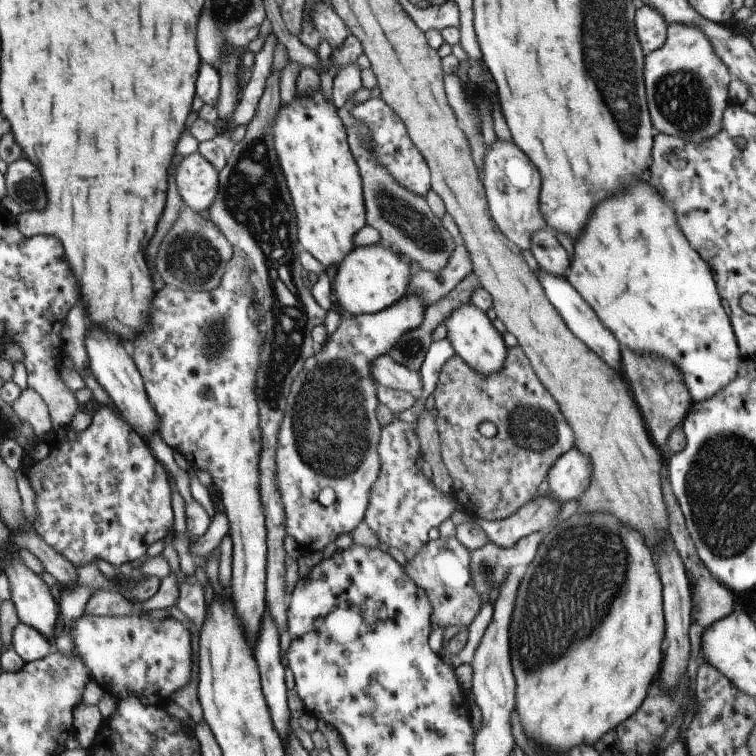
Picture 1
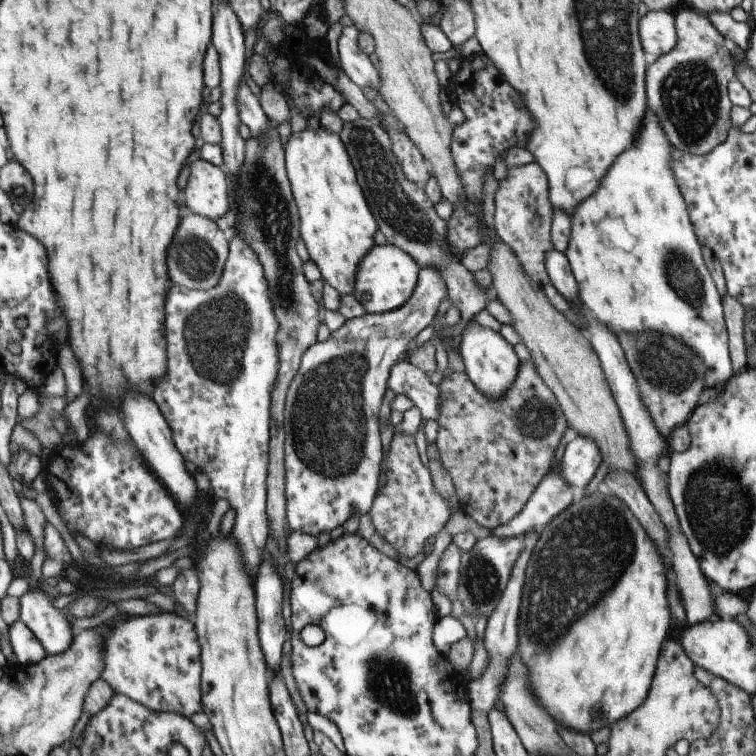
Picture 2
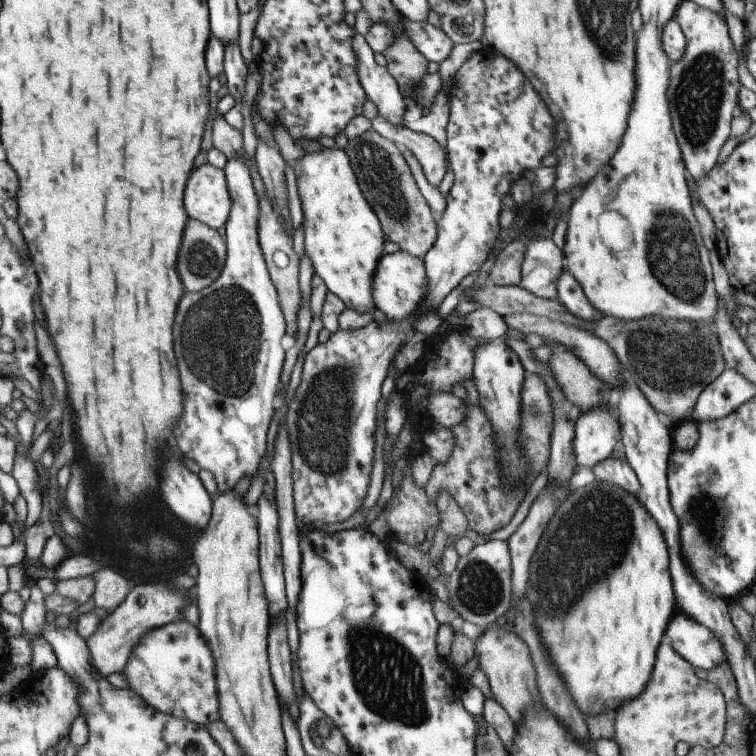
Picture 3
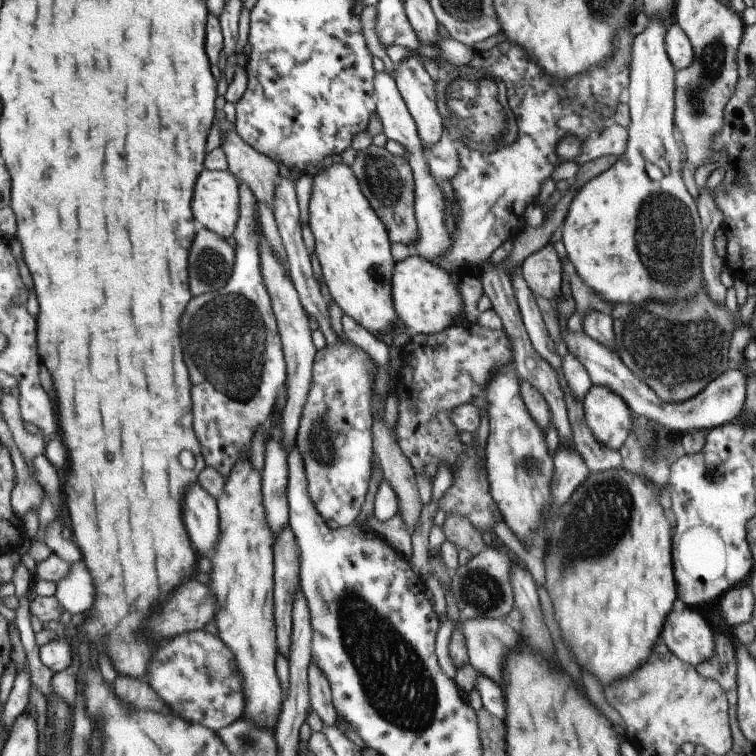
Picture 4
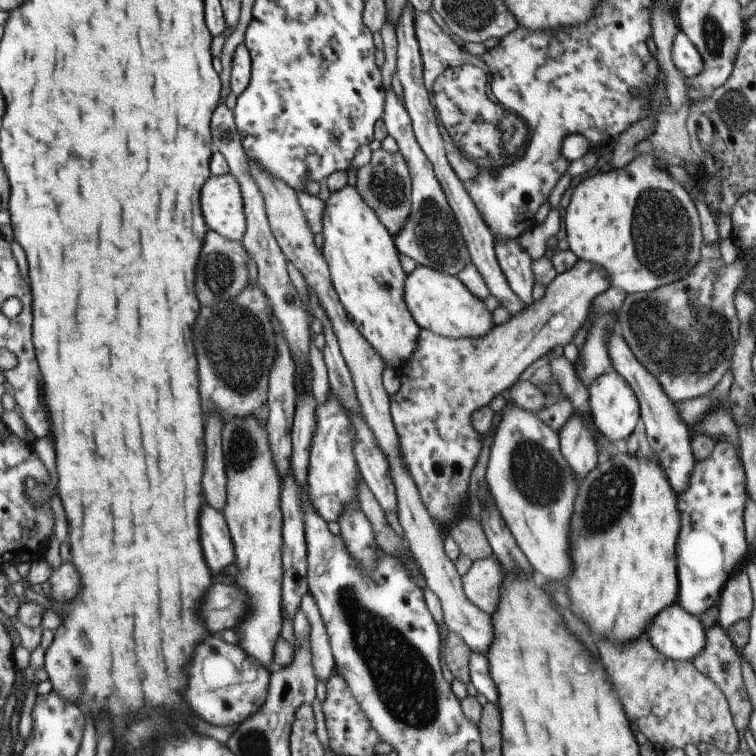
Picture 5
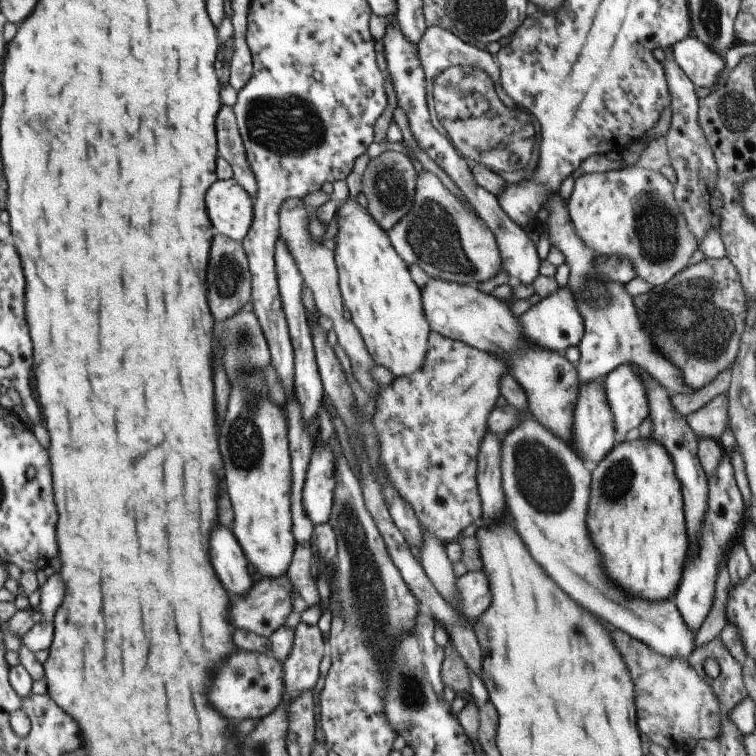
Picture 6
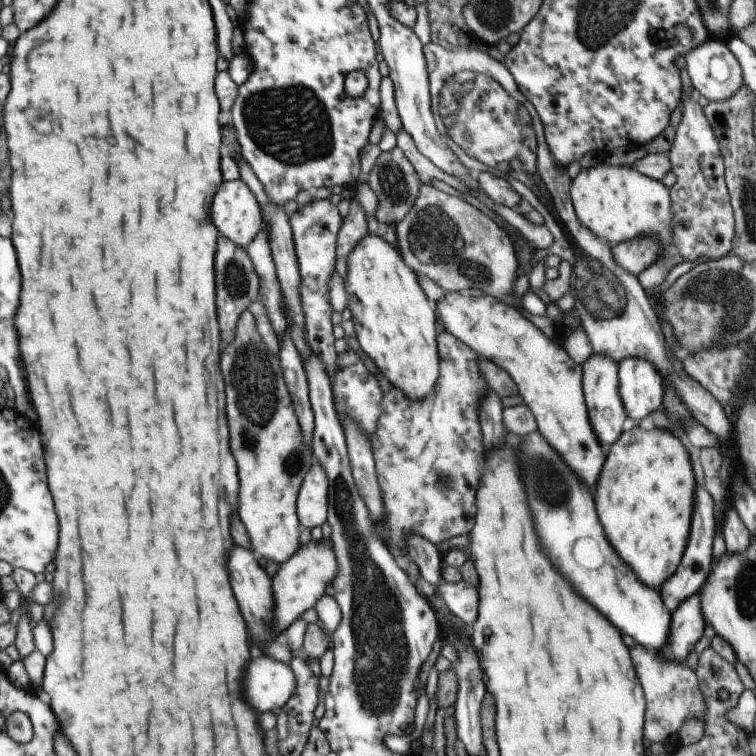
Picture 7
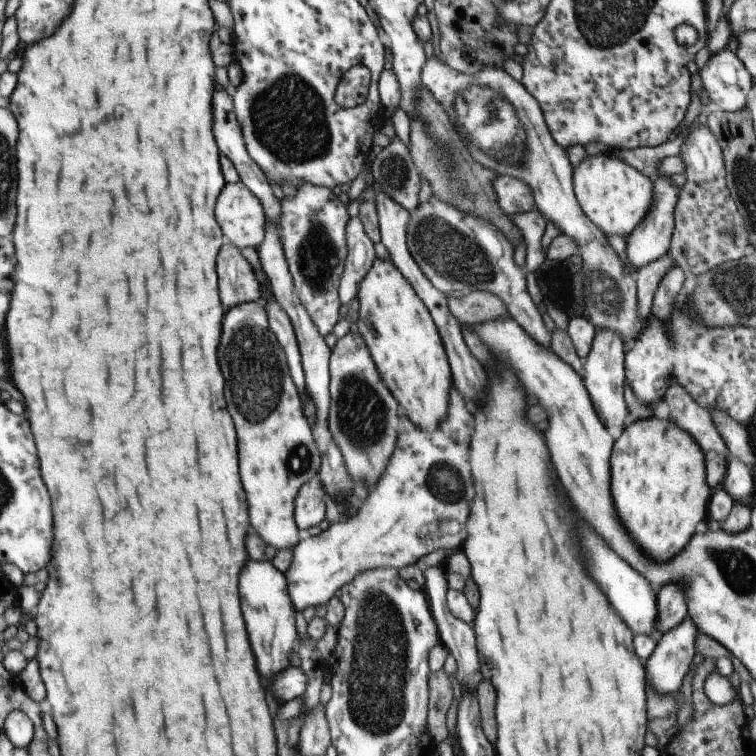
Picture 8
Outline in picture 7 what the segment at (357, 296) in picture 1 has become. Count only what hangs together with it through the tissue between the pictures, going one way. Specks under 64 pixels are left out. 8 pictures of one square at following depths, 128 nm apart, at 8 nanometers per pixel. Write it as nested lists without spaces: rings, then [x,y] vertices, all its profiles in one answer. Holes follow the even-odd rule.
[[[446,293],[442,300],[434,304],[434,308],[444,330],[474,352],[496,362],[512,376],[522,400],[536,416],[540,434],[562,456],[572,472],[578,474],[578,478],[590,488],[590,492],[594,492],[607,454],[598,442],[589,419],[583,394],[582,365],[574,362],[557,342],[546,338],[518,309],[494,297]]]

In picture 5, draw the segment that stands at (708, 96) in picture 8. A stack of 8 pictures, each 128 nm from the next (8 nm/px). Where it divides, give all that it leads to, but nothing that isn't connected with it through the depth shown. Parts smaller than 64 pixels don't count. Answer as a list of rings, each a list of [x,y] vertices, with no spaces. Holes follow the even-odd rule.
[[[681,30],[673,38],[672,56],[676,68],[686,78],[692,79],[698,76],[705,67],[702,55],[686,33]]]

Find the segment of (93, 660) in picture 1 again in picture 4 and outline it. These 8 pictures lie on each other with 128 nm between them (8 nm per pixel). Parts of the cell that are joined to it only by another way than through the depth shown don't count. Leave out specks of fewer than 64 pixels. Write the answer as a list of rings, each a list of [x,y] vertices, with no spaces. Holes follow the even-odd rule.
[[[188,632],[172,638],[166,646],[156,650],[150,668],[148,668],[148,682],[156,690],[156,694],[172,706],[176,716],[182,716],[190,722],[200,722],[202,726],[218,732],[220,728],[232,724],[242,718],[245,712],[245,698],[243,697],[243,680],[238,678],[239,670],[234,668],[234,656],[228,652],[226,644],[218,640],[218,636],[208,632]]]

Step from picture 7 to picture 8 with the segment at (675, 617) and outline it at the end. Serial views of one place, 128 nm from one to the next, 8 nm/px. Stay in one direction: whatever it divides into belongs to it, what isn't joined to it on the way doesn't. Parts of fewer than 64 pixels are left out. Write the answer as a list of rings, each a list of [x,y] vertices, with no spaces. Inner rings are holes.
[[[688,616],[677,627],[664,633],[656,640],[656,648],[653,653],[647,658],[645,665],[645,680],[647,690],[655,690],[662,697],[674,695],[678,692],[682,680],[691,670],[693,666],[692,659],[694,658],[695,642],[699,630],[693,619]]]

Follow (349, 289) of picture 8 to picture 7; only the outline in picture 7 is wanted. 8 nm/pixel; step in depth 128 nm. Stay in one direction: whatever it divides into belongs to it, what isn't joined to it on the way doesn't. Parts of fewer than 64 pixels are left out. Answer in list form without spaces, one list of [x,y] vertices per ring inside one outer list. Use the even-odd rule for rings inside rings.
[[[352,198],[352,205],[346,217],[343,218],[342,226],[338,231],[336,247],[336,271],[344,280],[347,277],[349,266],[347,265],[350,253],[358,246],[359,242],[367,235],[368,224],[366,223],[364,209],[356,198]]]

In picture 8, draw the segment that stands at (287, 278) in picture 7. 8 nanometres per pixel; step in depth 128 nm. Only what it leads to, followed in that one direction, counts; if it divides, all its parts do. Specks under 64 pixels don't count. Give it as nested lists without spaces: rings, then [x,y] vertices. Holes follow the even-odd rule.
[[[218,83],[214,84],[214,136],[218,136],[218,148],[220,148],[220,152],[226,155],[235,164],[240,181],[242,181],[262,203],[267,220],[270,219],[279,225],[281,202],[272,193],[272,186],[268,183],[268,179],[264,175],[265,172],[248,154],[242,129],[235,113],[233,96],[230,96],[224,87],[220,88]]]

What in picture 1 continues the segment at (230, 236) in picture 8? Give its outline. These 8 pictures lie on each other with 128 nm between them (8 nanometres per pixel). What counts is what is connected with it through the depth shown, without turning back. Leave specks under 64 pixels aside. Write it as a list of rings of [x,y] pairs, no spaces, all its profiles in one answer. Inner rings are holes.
[[[198,151],[184,156],[176,168],[178,193],[194,212],[206,215],[218,195],[219,176],[216,168]]]

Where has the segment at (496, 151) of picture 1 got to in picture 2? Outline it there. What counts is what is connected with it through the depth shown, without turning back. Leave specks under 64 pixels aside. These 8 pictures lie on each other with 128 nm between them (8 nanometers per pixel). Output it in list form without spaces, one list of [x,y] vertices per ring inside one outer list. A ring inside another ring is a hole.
[[[536,163],[507,166],[506,177],[498,180],[494,206],[494,230],[502,242],[513,250],[526,276],[542,288],[548,282],[551,283],[545,267],[545,258],[553,249],[551,224],[554,214],[548,200],[548,182],[544,170]]]

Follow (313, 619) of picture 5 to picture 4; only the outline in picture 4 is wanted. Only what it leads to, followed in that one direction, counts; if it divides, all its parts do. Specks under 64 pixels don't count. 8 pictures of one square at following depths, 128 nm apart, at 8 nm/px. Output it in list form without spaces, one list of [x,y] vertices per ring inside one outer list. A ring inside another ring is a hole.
[[[314,661],[308,665],[308,695],[311,708],[317,712],[322,722],[329,726],[335,725],[338,714],[333,705],[331,686]]]

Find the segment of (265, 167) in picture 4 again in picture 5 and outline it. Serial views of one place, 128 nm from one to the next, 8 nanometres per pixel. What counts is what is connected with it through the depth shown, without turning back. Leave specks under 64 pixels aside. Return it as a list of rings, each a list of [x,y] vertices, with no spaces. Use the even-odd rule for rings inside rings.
[[[249,159],[249,173],[259,186],[259,191],[262,191],[267,221],[277,245],[282,249],[287,260],[290,260],[298,268],[300,274],[304,276],[309,288],[316,293],[318,302],[330,321],[331,329],[340,345],[342,356],[350,369],[364,420],[374,433],[378,446],[389,460],[399,508],[397,517],[400,526],[404,530],[404,536],[410,542],[409,550],[417,561],[428,588],[438,596],[438,600],[441,602],[444,623],[448,631],[454,631],[464,639],[470,650],[486,655],[490,643],[493,642],[493,620],[487,612],[481,611],[475,604],[472,604],[465,595],[461,576],[458,575],[453,560],[450,560],[450,557],[446,554],[444,536],[441,535],[438,526],[431,519],[410,473],[403,465],[398,435],[391,417],[390,396],[382,385],[382,372],[387,366],[382,357],[372,348],[372,345],[360,334],[356,325],[348,319],[347,312],[340,302],[338,293],[335,291],[330,269],[321,251],[322,249],[316,247],[314,243],[315,234],[306,220],[297,192],[284,181],[278,180],[270,173],[267,173],[251,159]]]

